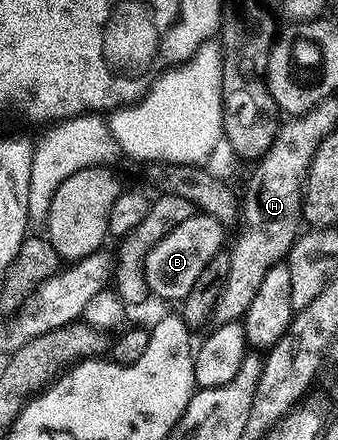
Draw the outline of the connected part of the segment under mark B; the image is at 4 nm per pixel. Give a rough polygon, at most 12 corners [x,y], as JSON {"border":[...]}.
{"border":[[201,213],[144,260],[149,292],[183,302],[223,250],[223,222]]}

